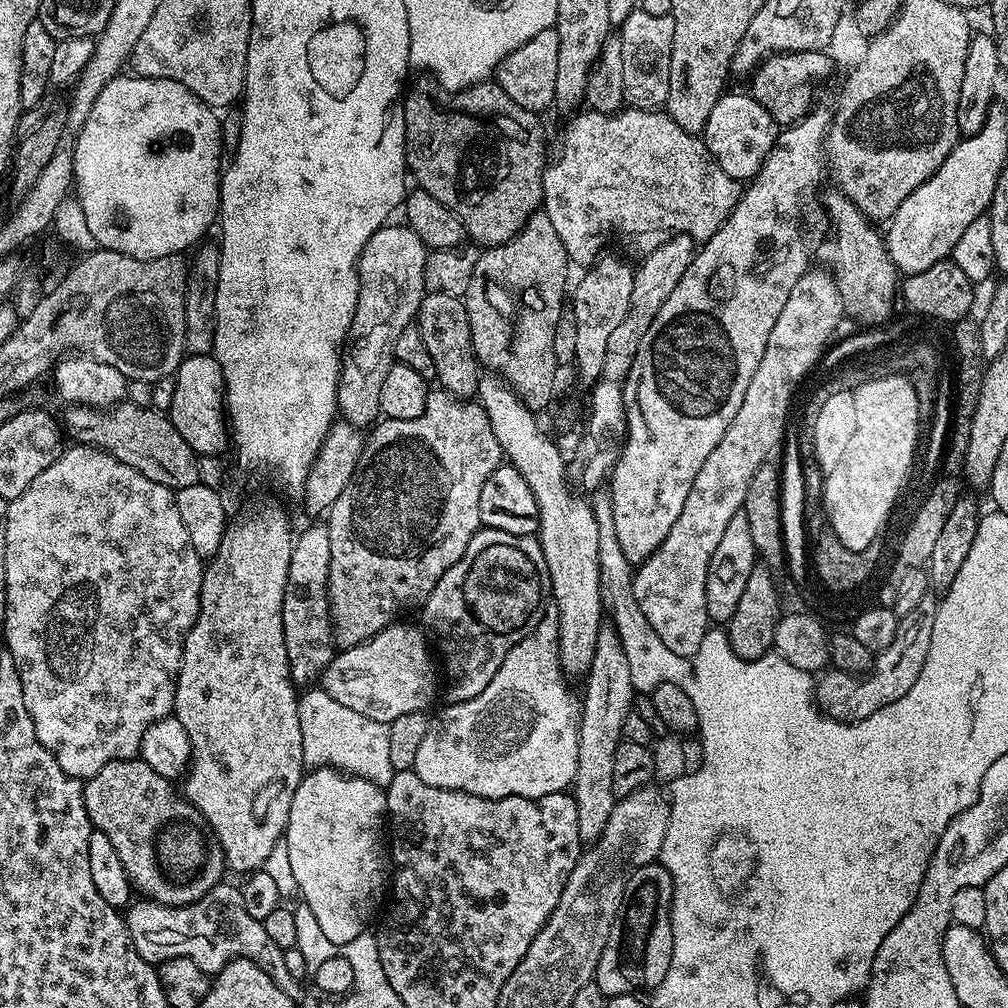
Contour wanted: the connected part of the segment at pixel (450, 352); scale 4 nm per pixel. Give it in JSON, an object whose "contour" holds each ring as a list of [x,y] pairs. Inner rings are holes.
{"contour":[[[428,292],[424,301],[420,303],[414,323],[420,328],[422,342],[426,342],[430,358],[434,358],[434,370],[439,387],[461,398],[475,397],[480,391],[482,365],[476,359],[468,311],[463,299],[445,292]]]}

